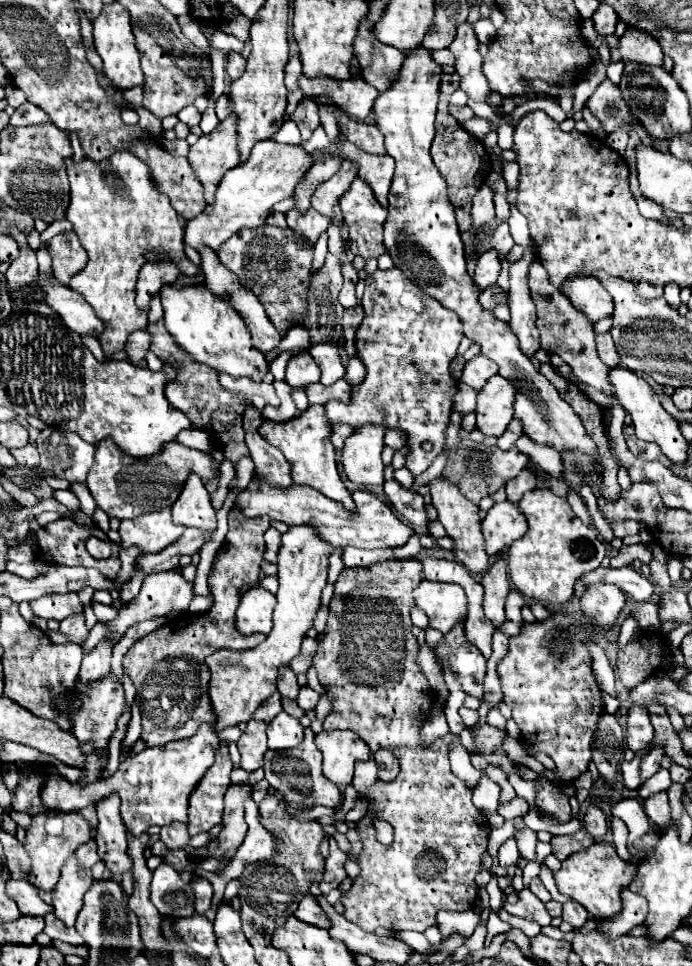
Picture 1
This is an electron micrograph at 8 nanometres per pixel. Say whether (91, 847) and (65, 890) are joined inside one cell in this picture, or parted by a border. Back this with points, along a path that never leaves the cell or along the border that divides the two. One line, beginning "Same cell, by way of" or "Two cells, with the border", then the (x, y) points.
Two cells, with the border (74, 855), (77, 857), (77, 860), (82, 865), (84, 865), (85, 868), (91, 869)

